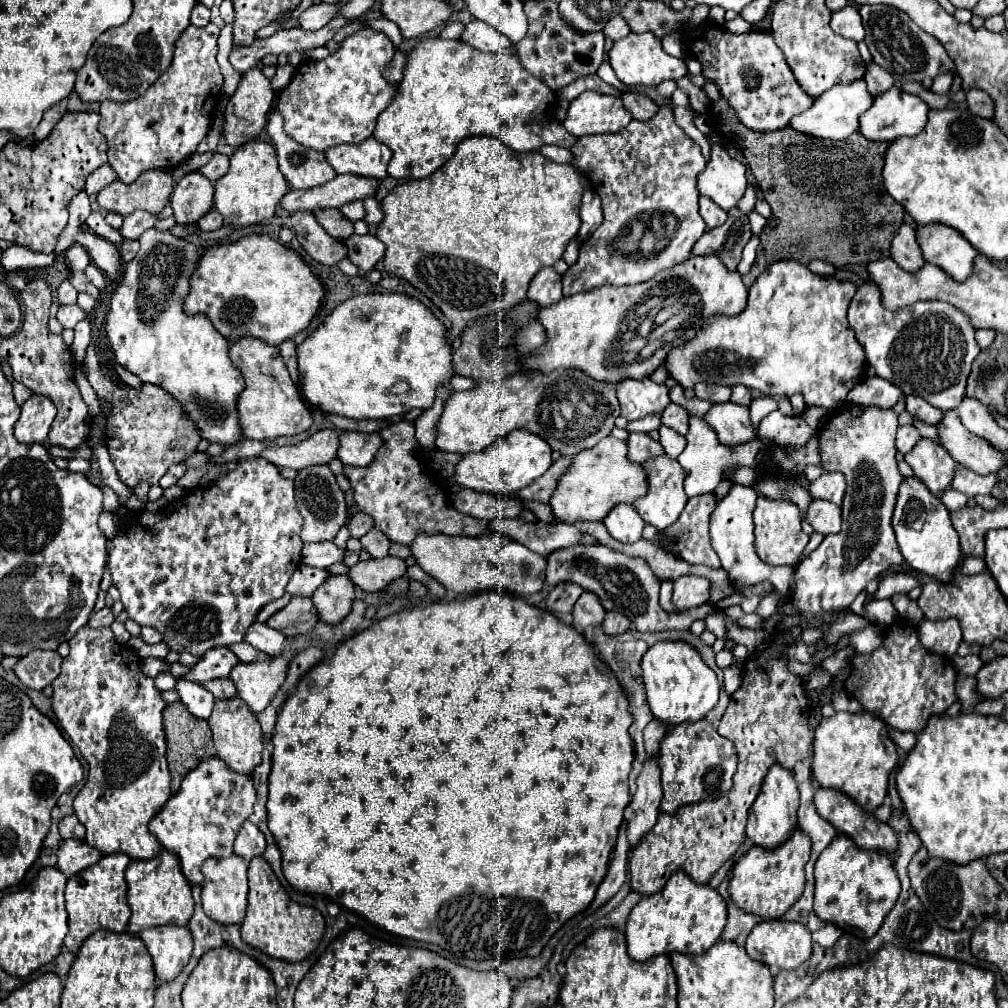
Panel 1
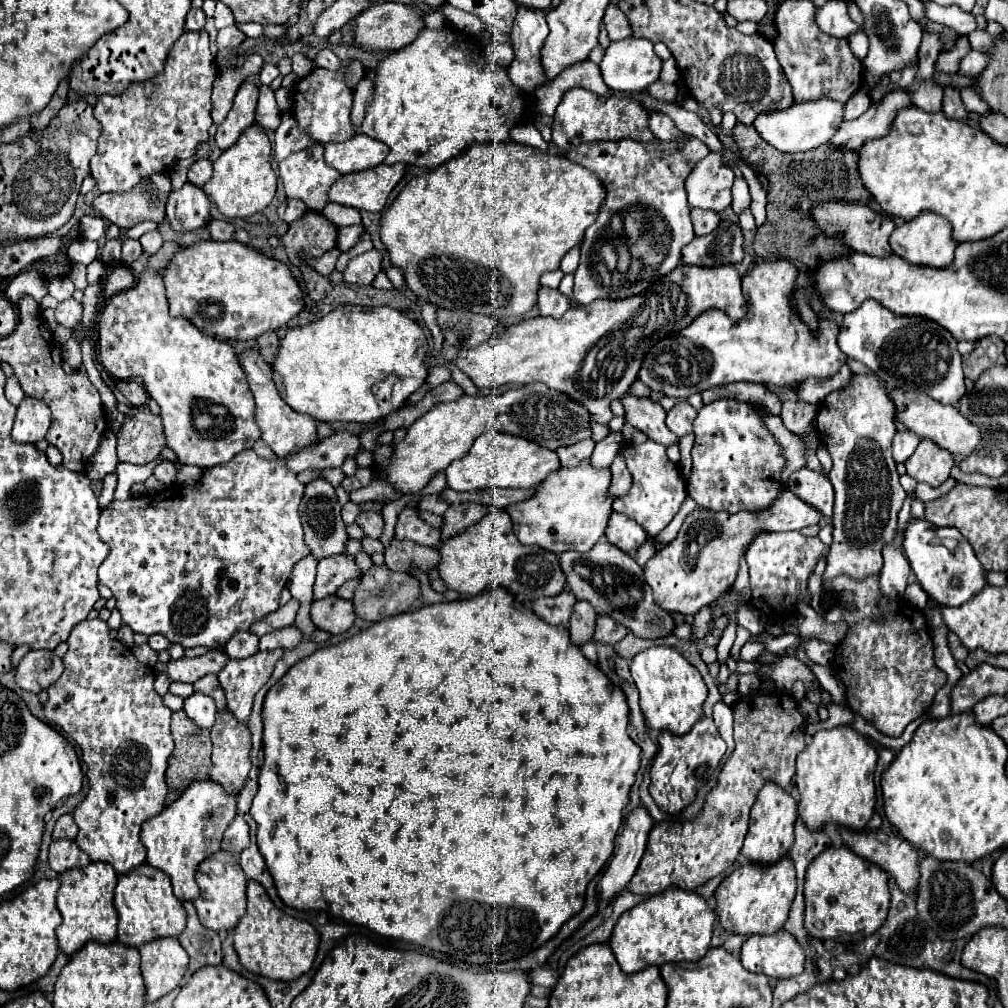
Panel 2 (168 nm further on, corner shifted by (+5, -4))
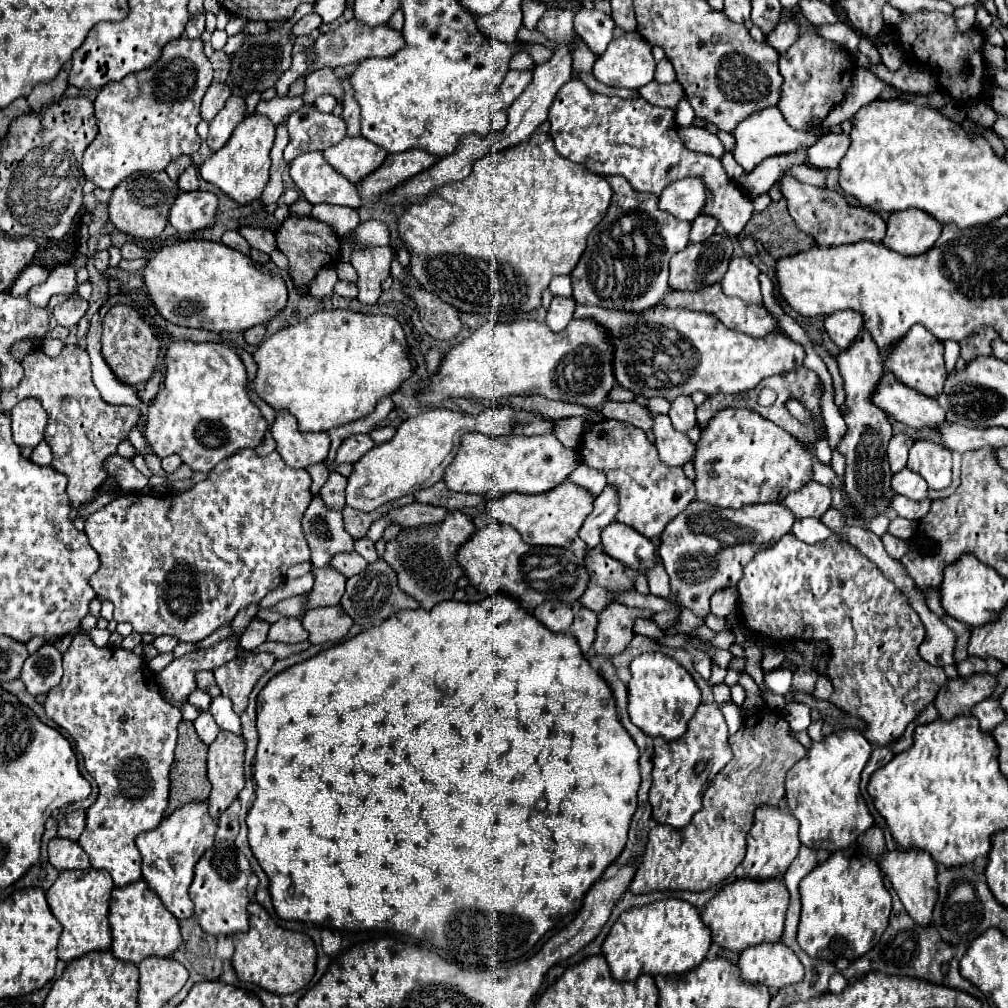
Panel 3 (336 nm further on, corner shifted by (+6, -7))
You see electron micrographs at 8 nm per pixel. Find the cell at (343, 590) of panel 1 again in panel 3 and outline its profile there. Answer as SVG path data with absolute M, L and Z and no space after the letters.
M342 605L316 607L304 613L302 625L310 633L310 643L326 643L346 637L352 627L352 619L346 615Z

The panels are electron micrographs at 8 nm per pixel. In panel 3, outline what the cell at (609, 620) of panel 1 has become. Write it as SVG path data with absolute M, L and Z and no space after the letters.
M608 603L600 615L598 615L598 629L596 629L596 641L594 651L604 657L612 657L624 651L624 647L634 637L634 619L640 617L642 611L630 609L622 603Z

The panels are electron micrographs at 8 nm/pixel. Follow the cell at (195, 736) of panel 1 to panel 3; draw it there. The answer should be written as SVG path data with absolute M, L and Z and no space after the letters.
M180 721L176 759L170 769L170 803L164 813L166 817L186 803L208 799L212 787L206 777L206 755L208 745L200 741L194 725Z

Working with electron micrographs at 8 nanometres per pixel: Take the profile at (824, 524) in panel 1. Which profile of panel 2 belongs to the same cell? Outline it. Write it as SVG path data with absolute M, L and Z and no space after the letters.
M785 490L773 506L765 510L739 510L729 514L725 510L695 508L683 520L683 526L667 548L655 554L645 566L647 584L653 588L655 602L667 612L695 616L703 606L715 602L737 578L739 560L759 532L787 532L817 524L821 514L811 510L803 500Z

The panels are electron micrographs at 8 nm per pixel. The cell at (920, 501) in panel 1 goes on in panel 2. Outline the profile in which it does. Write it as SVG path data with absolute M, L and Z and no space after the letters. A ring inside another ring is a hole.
M911 520L905 528L903 554L907 556L907 560L911 564L911 570L915 572L915 578L921 584L921 588L939 606L961 606L961 604L969 602L973 596L977 596L987 586L985 568L977 560L973 546L955 528L937 528L937 526L931 526L927 520ZM945 538L957 538L961 542L959 550L955 554L951 554L951 550L943 544ZM953 574L961 576L961 586L959 588L951 586L951 576Z

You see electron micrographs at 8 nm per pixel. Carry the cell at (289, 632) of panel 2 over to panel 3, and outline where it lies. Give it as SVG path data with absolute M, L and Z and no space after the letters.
M282 617L280 621L276 621L270 631L268 631L268 641L278 641L278 643L300 643L300 641L306 641L308 639L308 633L306 629L302 627L300 619L286 619Z

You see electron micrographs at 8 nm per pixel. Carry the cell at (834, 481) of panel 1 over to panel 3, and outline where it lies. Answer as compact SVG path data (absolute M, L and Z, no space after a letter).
M808 481L802 489L788 493L782 501L796 517L822 517L830 509L830 489L816 481Z

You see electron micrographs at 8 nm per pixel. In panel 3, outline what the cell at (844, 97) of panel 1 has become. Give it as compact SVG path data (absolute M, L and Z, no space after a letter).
M766 107L758 113L752 113L746 121L742 121L732 131L732 135L736 137L736 147L734 147L732 155L734 155L736 163L742 165L744 173L750 173L758 163L762 163L770 155L784 155L784 153L792 153L792 151L798 151L802 147L814 145L822 137L822 121L812 121L810 129L796 131L790 125L786 125L778 107Z

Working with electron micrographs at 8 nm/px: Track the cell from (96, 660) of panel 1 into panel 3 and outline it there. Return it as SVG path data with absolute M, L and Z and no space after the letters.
M84 633L74 635L72 645L64 653L62 681L50 689L44 709L56 725L72 735L76 749L84 757L86 771L100 787L96 803L86 811L86 827L78 845L88 853L94 869L106 869L112 875L116 887L138 881L142 877L142 859L134 839L142 831L154 829L164 817L168 805L168 771L176 747L176 725L182 719L180 711L164 701L156 677L142 657L124 649L96 647Z

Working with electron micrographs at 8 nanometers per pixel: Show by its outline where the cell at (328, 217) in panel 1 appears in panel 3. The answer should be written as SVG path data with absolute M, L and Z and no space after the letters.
M290 215L282 227L276 233L278 249L288 257L288 273L292 275L292 281L302 291L308 291L312 279L316 277L316 271L324 265L336 265L340 259L340 239L334 233L334 229L314 217L296 217Z

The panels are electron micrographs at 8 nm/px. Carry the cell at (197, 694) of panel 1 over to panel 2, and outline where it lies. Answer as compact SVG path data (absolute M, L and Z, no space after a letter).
M193 694L185 700L185 712L187 716L201 728L211 728L217 716L217 708L213 698L207 698L203 694Z

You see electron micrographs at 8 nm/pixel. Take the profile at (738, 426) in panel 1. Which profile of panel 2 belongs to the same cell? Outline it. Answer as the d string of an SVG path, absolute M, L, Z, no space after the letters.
M719 398L705 404L693 422L693 470L689 494L701 508L713 510L753 510L771 504L781 490L785 456L781 444L763 424L761 414L747 402Z

